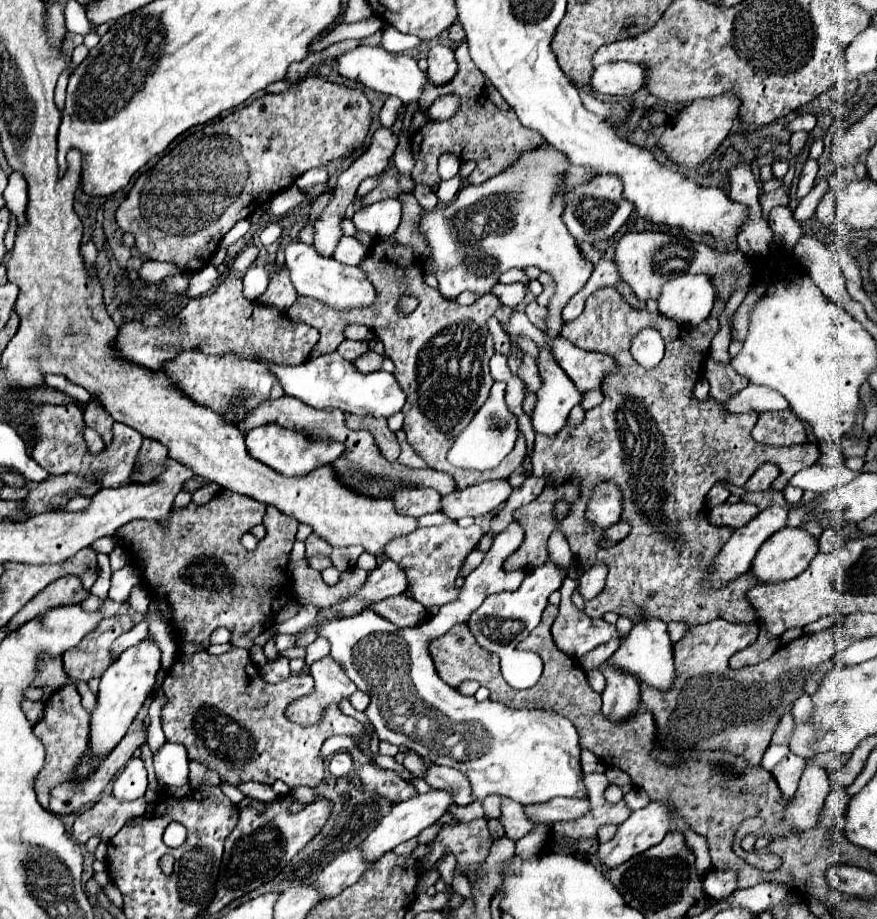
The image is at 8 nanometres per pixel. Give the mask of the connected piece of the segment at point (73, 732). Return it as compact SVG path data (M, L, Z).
M71 682L65 688L57 690L45 702L45 716L41 718L39 724L33 726L33 734L37 734L37 738L41 738L41 742L45 746L45 766L39 770L39 774L33 782L37 802L43 808L49 806L49 790L53 786L69 780L73 768L77 766L77 762L85 754L85 746L89 744L89 712L81 710L79 704L81 704L81 698L79 698L73 682Z

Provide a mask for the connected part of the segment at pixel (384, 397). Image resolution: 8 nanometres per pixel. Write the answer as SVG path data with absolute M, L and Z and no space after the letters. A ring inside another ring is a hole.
M337 352L323 354L317 358L311 358L309 362L301 366L277 366L265 362L273 374L281 380L285 394L293 396L307 406L313 408L339 408L349 414L357 416L383 416L389 418L397 412L401 412L405 404L405 392L401 390L399 382L391 376L383 374L361 374L351 362L345 362Z

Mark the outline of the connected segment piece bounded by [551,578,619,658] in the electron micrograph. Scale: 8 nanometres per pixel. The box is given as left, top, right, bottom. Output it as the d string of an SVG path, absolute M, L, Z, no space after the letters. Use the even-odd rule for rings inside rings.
M565 578L563 586L559 588L561 604L559 604L559 614L551 626L551 634L555 646L561 652L581 658L595 646L619 636L619 632L613 624L607 624L605 620L593 620L587 614L581 614L579 608L575 608L575 604L571 602L575 586L577 580Z

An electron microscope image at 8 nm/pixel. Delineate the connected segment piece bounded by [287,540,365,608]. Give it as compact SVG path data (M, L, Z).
M299 540L295 542L289 554L287 574L291 578L295 598L301 604L315 604L319 608L327 608L345 600L349 594L357 592L357 588L365 582L365 570L353 568L349 572L343 572L335 586L327 586L321 580L321 574L307 564L305 544Z

